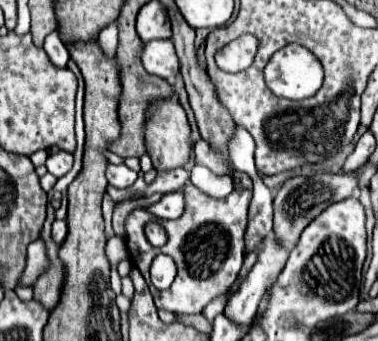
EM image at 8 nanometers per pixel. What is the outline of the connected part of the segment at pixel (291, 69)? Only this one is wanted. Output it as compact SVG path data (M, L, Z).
M289 43L263 69L267 87L285 99L309 99L323 85L321 61L303 45Z

